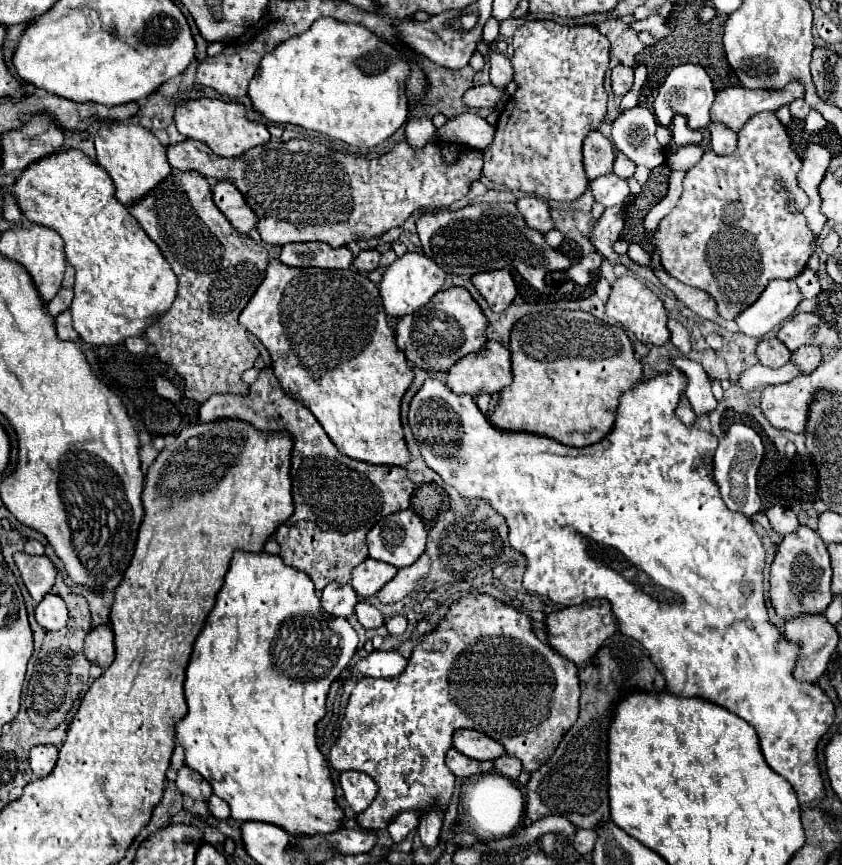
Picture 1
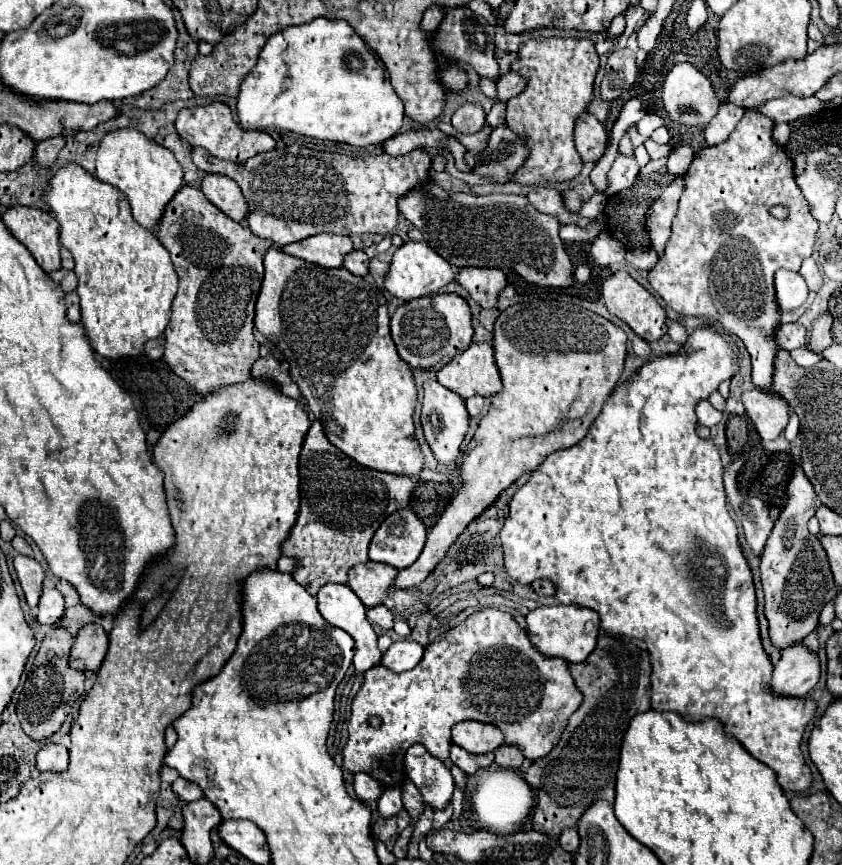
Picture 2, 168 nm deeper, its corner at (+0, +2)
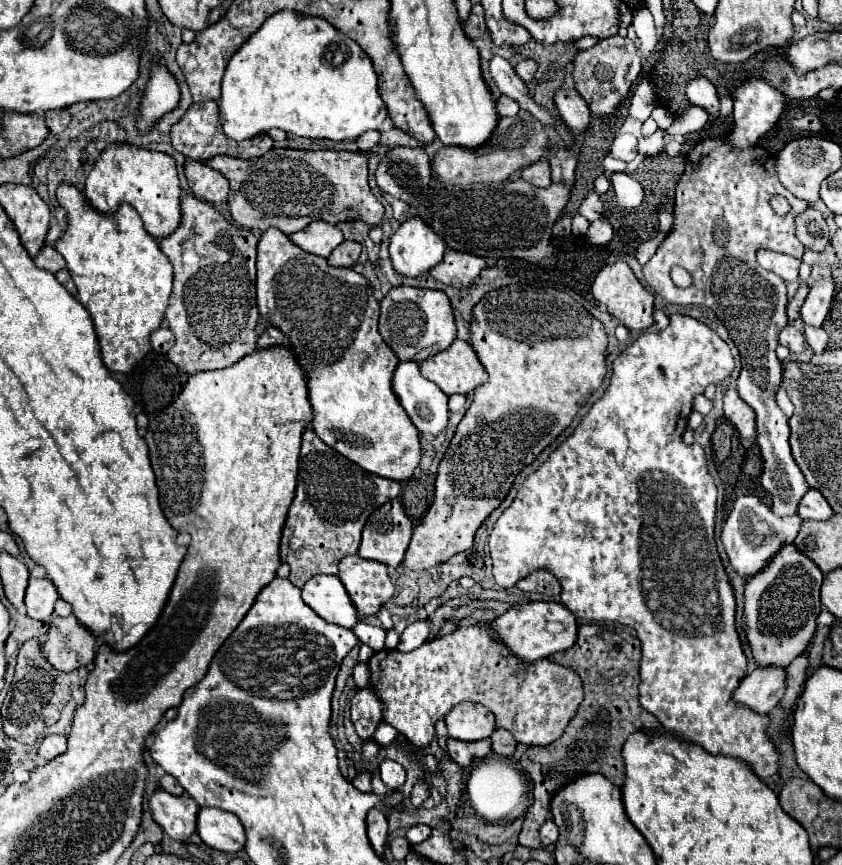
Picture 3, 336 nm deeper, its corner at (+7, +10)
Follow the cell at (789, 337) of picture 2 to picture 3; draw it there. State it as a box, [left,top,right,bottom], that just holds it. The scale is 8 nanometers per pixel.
[779,324,807,354]

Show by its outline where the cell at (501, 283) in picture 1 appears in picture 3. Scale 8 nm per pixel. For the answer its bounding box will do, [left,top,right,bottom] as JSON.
[431,250,485,288]

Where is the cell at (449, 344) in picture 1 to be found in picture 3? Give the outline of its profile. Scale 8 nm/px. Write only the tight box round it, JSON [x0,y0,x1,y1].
[379,286,455,362]

